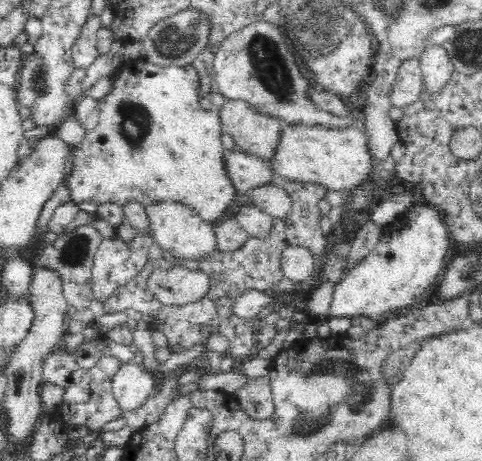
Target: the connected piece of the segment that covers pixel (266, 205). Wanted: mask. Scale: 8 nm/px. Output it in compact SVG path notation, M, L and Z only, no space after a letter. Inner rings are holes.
M279 180L268 185L254 187L247 192L251 201L273 218L281 218L291 208L291 199L281 187Z

